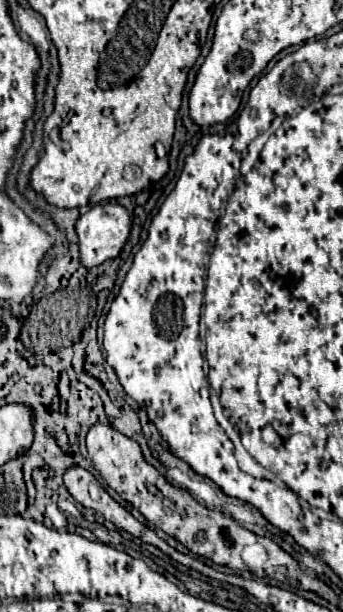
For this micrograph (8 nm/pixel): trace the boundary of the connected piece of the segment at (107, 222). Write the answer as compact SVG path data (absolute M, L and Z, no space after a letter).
M102 202L102 204L92 206L76 222L82 264L86 268L94 268L94 266L100 266L102 262L106 262L108 258L116 258L120 254L120 250L124 248L124 244L128 242L130 226L132 226L130 214L122 204L118 204L118 202Z

